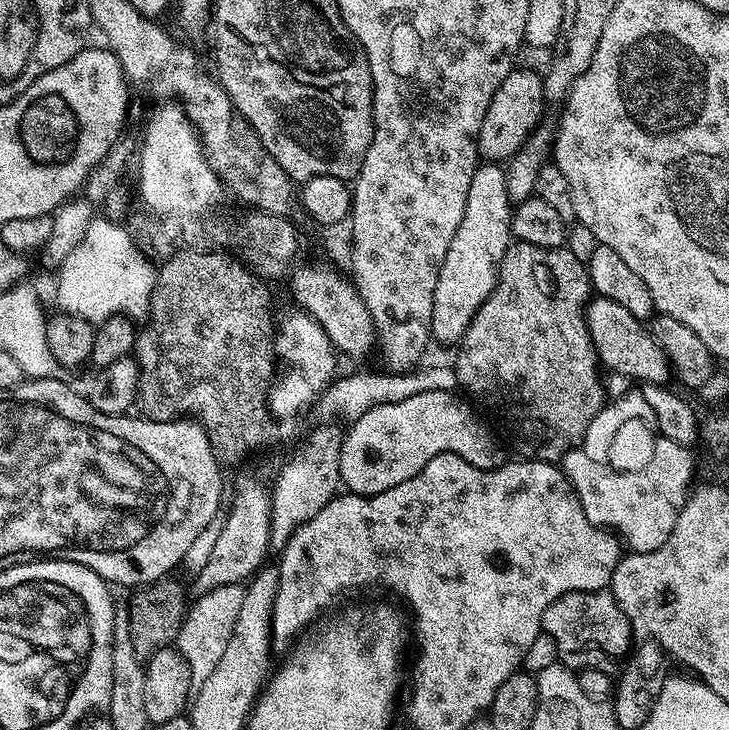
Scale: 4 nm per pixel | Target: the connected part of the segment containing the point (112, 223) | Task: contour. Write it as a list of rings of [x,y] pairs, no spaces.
[[[93,218],[86,235],[70,258],[62,262],[56,276],[56,304],[61,313],[77,316],[93,326],[99,326],[111,316],[126,316],[136,320],[147,317],[156,285],[157,265],[151,264],[134,248],[127,230],[112,218]]]

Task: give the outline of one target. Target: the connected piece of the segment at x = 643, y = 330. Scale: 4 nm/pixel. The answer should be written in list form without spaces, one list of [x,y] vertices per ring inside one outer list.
[[[596,296],[589,299],[587,313],[588,329],[596,359],[608,372],[628,376],[633,382],[639,382],[641,385],[667,385],[673,379],[672,365],[669,364],[662,346],[658,346],[651,331],[641,320],[634,318],[630,310],[618,306],[618,302],[610,302],[610,298]]]

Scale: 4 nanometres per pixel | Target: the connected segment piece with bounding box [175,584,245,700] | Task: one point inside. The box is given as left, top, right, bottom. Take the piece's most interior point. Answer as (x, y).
(206, 630)

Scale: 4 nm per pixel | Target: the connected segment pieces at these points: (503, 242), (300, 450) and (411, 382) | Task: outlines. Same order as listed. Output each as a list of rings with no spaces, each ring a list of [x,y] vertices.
[[[484,162],[479,165],[470,182],[470,194],[466,194],[466,214],[462,214],[462,226],[454,234],[454,242],[450,242],[450,250],[446,250],[446,258],[438,274],[438,287],[434,290],[434,310],[432,311],[431,339],[440,344],[459,345],[466,334],[474,314],[490,298],[496,285],[496,275],[500,273],[502,258],[506,254],[512,235],[513,200],[506,190],[507,171],[499,163]]]
[[[324,424],[316,428],[296,449],[292,457],[285,462],[276,476],[276,485],[271,485],[272,494],[272,529],[270,530],[270,545],[273,549],[283,549],[284,544],[322,506],[336,499],[341,491],[339,463],[342,457],[342,446],[345,433],[336,424]]]
[[[432,364],[429,368],[417,367],[411,372],[352,372],[349,376],[341,375],[333,379],[324,391],[318,408],[324,412],[333,412],[336,416],[345,416],[348,422],[356,421],[374,407],[386,406],[387,403],[403,402],[416,394],[427,391],[453,391],[457,387],[455,367],[444,364]]]

